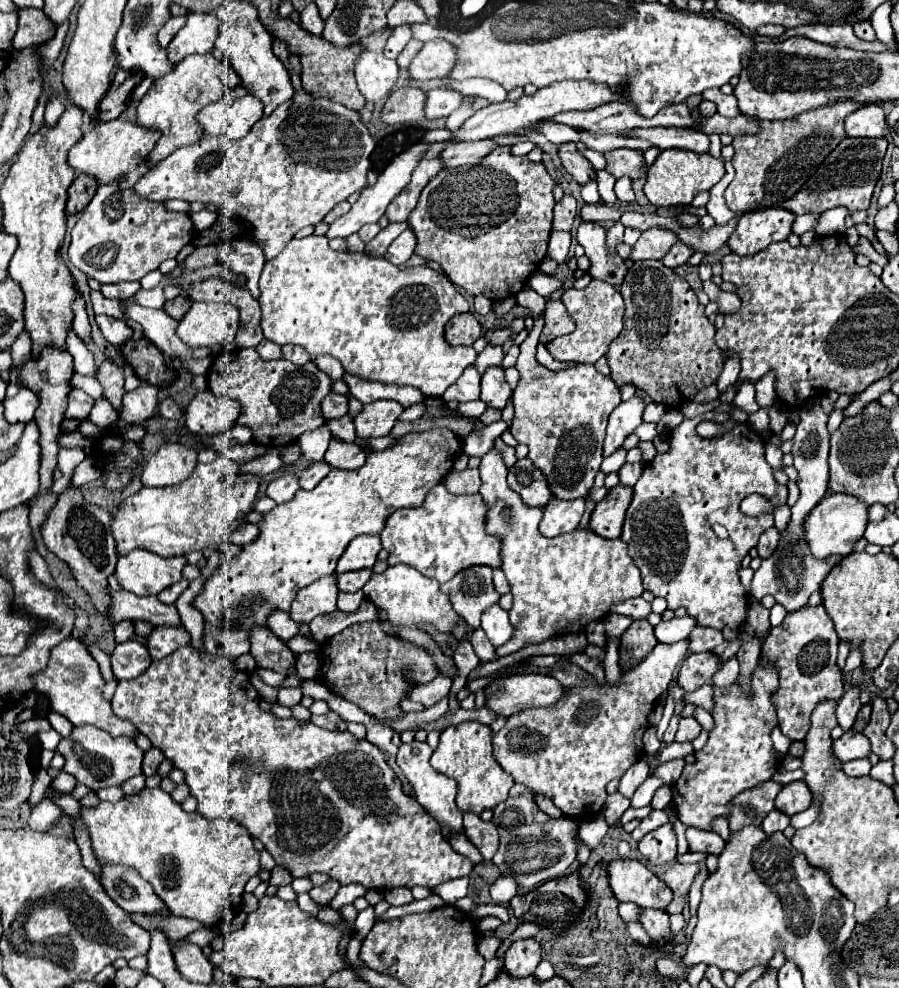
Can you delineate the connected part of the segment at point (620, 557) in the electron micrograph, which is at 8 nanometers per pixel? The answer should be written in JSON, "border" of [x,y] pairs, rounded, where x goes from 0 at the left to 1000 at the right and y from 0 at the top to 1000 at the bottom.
{"border":[[[551,453],[535,464],[533,478],[537,486],[533,500],[542,512],[539,536],[557,545],[557,575],[571,601],[566,626],[573,640],[564,652],[552,657],[553,666],[628,640],[646,640],[655,630],[671,628],[680,613],[715,601],[713,579],[700,565],[697,551],[691,545],[677,547],[657,534],[642,534],[622,545],[606,545],[600,538],[606,514],[586,512],[566,494],[562,468]]]}

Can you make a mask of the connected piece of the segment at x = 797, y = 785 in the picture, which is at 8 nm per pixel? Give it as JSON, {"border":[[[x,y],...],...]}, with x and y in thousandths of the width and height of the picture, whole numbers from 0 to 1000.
{"border":[[[887,789],[887,791],[873,794],[869,798],[869,802],[862,808],[862,818],[875,826],[882,826],[887,822],[898,820],[902,816],[902,810],[904,810],[904,806],[902,806],[898,794],[893,789]]]}

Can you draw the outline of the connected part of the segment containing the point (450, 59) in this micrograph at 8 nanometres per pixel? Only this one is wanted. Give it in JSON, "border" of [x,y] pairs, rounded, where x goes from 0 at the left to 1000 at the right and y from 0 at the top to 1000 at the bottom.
{"border":[[[477,40],[466,51],[455,67],[455,75],[462,81],[477,81],[477,79],[493,79],[504,71],[508,65],[508,49],[497,40]]]}

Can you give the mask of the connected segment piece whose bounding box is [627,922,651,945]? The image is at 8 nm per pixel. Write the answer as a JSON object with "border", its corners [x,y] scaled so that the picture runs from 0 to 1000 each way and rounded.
{"border":[[[704,933],[704,935],[697,935],[697,941],[700,941],[700,945],[704,947],[704,950],[706,952],[716,956],[722,956],[724,954],[724,950],[722,949],[713,935],[709,935],[709,933]]]}

